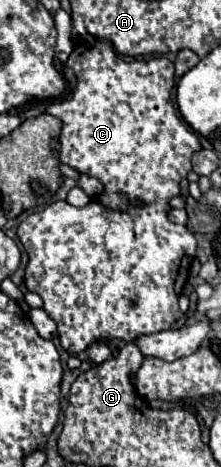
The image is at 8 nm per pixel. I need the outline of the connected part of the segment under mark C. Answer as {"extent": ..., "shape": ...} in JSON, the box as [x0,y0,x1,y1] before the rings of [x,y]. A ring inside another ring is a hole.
{"extent":[17,42,201,354],"shape":[[[93,42],[93,44],[77,44],[69,56],[69,60],[65,62],[77,76],[77,88],[73,90],[71,98],[63,98],[63,100],[55,100],[53,104],[49,104],[47,112],[61,118],[63,122],[63,130],[59,136],[59,144],[61,144],[61,162],[79,170],[81,174],[87,176],[97,176],[103,184],[105,184],[105,192],[97,198],[93,198],[91,204],[87,204],[85,208],[73,208],[71,204],[65,204],[65,200],[55,202],[51,206],[47,206],[43,212],[35,212],[31,216],[27,216],[27,220],[23,220],[19,224],[17,236],[25,246],[25,252],[29,254],[29,264],[25,270],[25,284],[29,292],[35,292],[41,296],[43,300],[43,310],[55,320],[57,330],[59,330],[59,340],[61,346],[69,352],[69,354],[77,354],[81,350],[85,350],[89,344],[93,344],[95,340],[107,340],[107,338],[121,338],[127,342],[133,342],[135,338],[143,336],[143,334],[155,334],[155,332],[163,332],[169,330],[173,326],[173,322],[181,316],[179,306],[177,306],[177,298],[179,292],[183,290],[185,282],[187,282],[187,274],[189,274],[189,266],[191,260],[195,258],[195,236],[185,228],[185,226],[177,226],[167,218],[167,210],[169,210],[169,198],[179,194],[179,182],[183,176],[187,176],[187,172],[191,170],[191,154],[201,150],[199,138],[197,134],[191,130],[191,126],[181,120],[171,104],[171,90],[175,86],[173,80],[173,62],[167,58],[151,58],[151,60],[133,60],[133,62],[125,62],[123,58],[117,56],[117,52],[107,44],[107,42]],[[131,196],[147,202],[147,206],[133,206],[129,204]]]}

